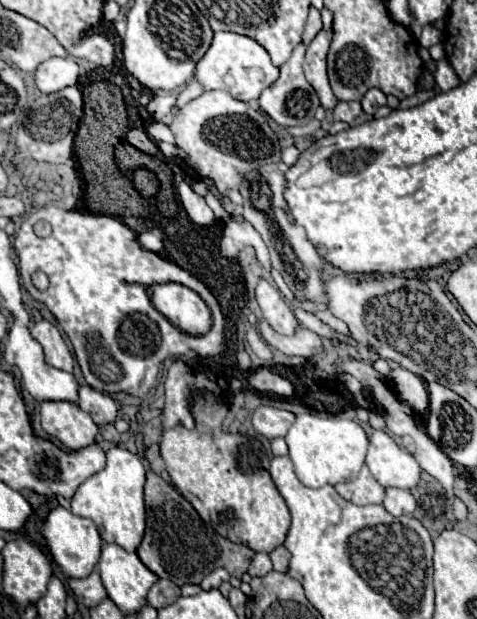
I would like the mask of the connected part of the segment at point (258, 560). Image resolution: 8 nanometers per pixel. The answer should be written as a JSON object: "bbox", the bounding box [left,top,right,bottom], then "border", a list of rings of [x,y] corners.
{"bbox":[249,553,271,577],"border":[[[255,553],[253,561],[251,561],[251,567],[249,567],[249,575],[257,575],[257,577],[263,577],[271,571],[271,559],[267,553]]]}

